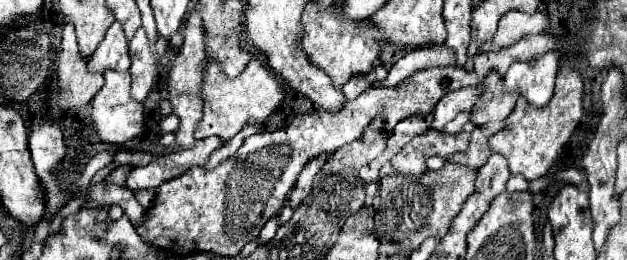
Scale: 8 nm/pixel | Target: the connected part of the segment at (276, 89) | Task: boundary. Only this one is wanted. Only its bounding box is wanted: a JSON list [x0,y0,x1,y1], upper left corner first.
[195,55,283,143]

